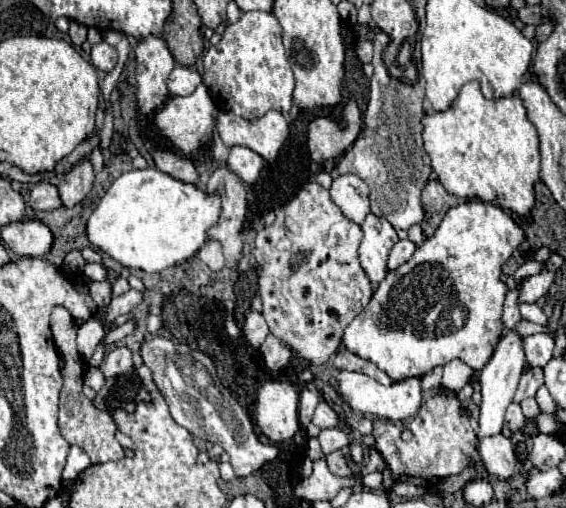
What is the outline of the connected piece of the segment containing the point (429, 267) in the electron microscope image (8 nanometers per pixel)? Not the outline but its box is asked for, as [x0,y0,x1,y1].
[342,200,522,382]

